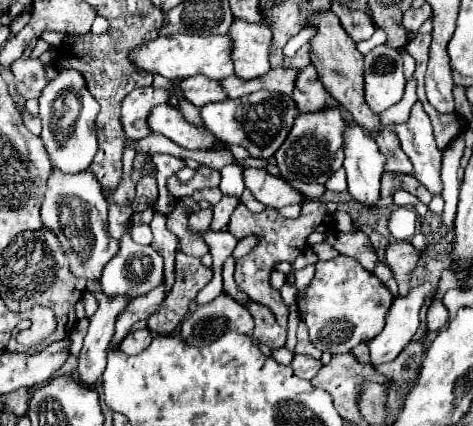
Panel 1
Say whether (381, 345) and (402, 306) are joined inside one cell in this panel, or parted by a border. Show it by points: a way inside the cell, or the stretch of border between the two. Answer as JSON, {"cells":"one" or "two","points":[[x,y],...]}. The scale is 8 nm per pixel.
{"cells":"one","points":[[395,326]]}

